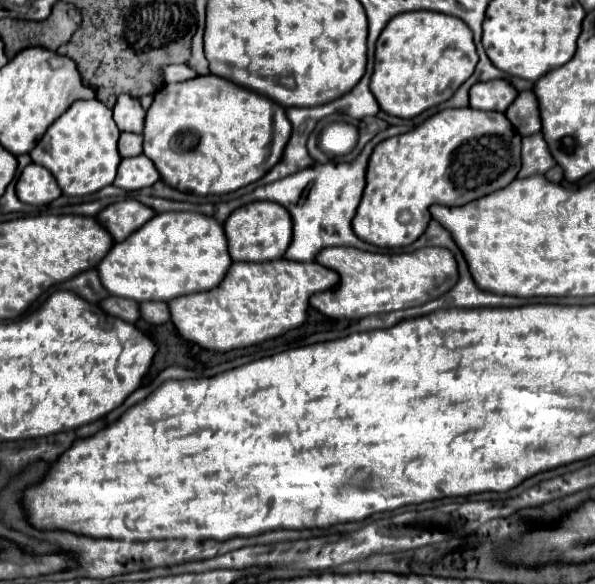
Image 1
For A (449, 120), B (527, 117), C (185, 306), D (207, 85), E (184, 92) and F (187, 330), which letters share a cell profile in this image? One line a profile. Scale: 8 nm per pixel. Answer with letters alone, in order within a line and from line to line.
A
B
C F
D E

